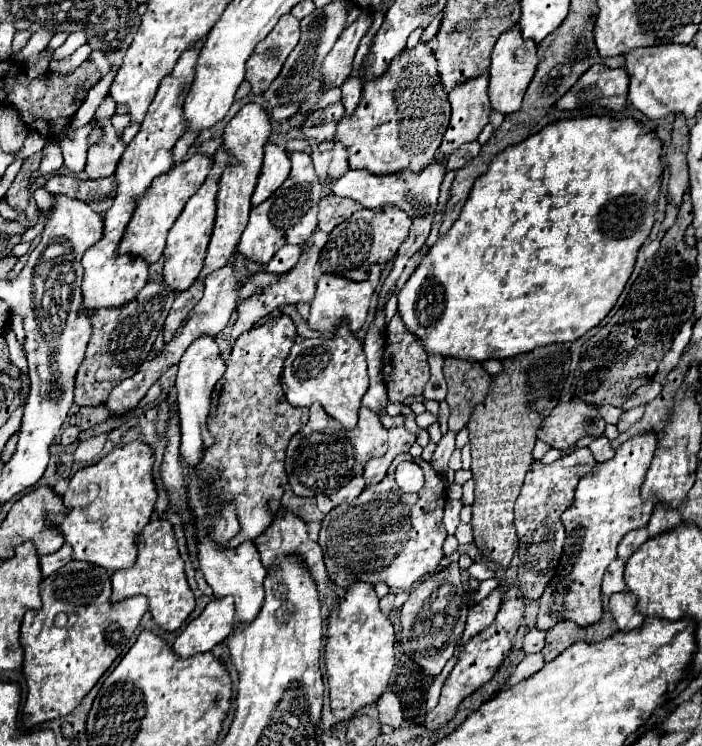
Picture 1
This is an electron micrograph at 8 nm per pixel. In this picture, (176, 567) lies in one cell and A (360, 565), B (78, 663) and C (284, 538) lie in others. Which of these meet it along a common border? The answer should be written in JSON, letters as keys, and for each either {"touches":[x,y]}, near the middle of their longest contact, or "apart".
{"A":"apart","B":{"touches":[126,597]},"C":"apart"}

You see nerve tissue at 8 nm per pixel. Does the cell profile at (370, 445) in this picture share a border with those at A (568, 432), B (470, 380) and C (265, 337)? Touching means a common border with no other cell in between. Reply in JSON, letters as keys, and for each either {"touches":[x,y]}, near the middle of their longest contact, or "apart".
{"A":"apart","B":"apart","C":{"touches":[289,442]}}

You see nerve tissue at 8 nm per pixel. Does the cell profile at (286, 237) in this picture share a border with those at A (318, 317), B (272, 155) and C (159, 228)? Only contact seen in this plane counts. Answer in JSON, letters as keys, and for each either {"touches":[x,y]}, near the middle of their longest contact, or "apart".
{"A":"apart","B":{"touches":[280,185]},"C":"apart"}

